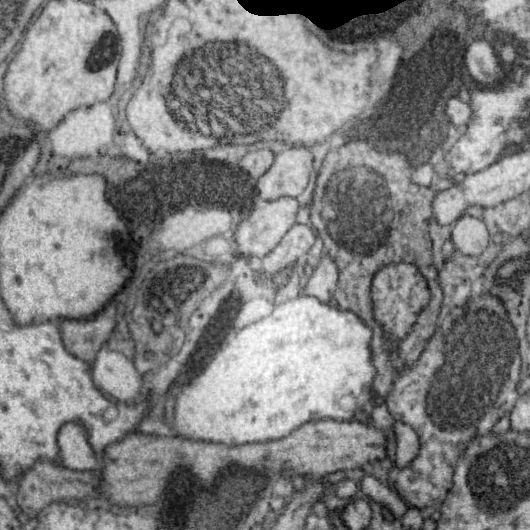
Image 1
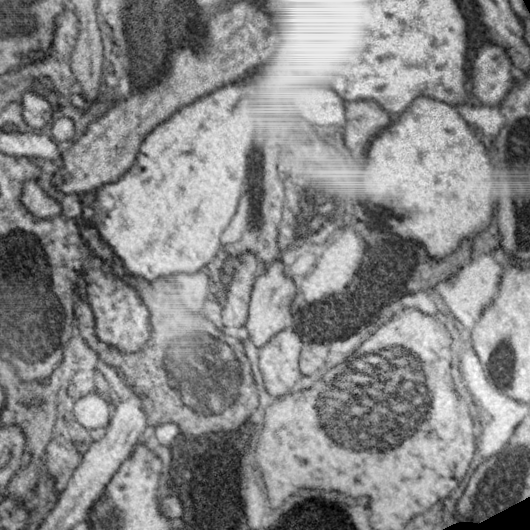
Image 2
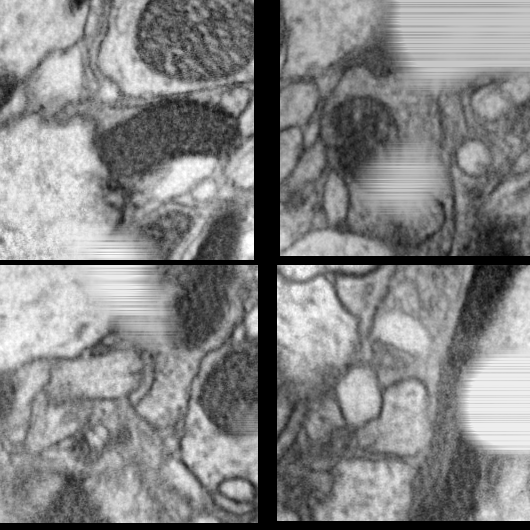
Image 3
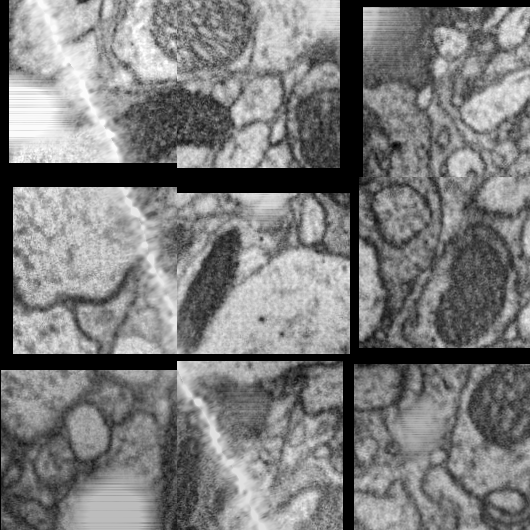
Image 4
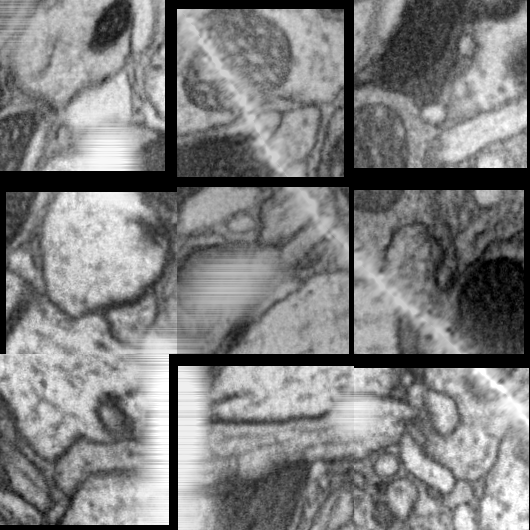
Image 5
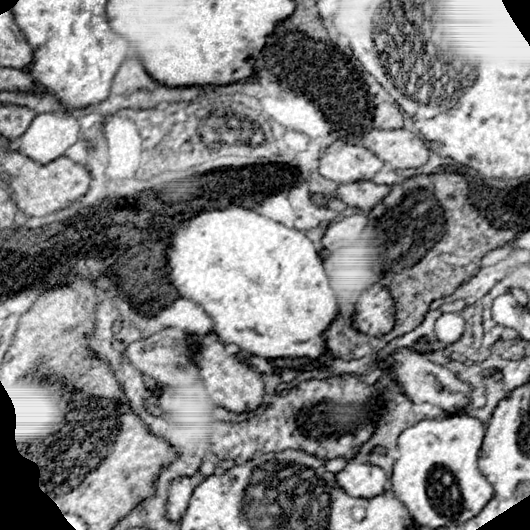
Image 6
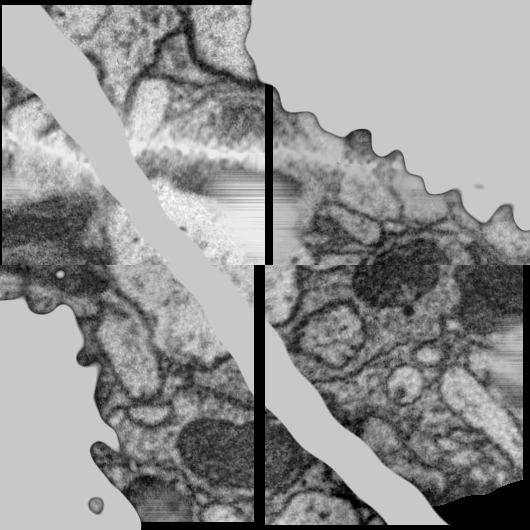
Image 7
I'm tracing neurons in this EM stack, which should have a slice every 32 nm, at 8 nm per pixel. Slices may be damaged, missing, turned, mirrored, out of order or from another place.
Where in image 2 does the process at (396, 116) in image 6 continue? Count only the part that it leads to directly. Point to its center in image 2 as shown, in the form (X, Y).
(312, 354)

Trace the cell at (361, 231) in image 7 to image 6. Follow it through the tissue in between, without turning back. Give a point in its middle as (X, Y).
(363, 196)

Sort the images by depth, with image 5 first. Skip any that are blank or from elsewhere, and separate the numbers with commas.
5, 2, 1, 7, 4, 3, 6

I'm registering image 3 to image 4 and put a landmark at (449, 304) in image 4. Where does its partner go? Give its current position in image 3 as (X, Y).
(175, 310)

